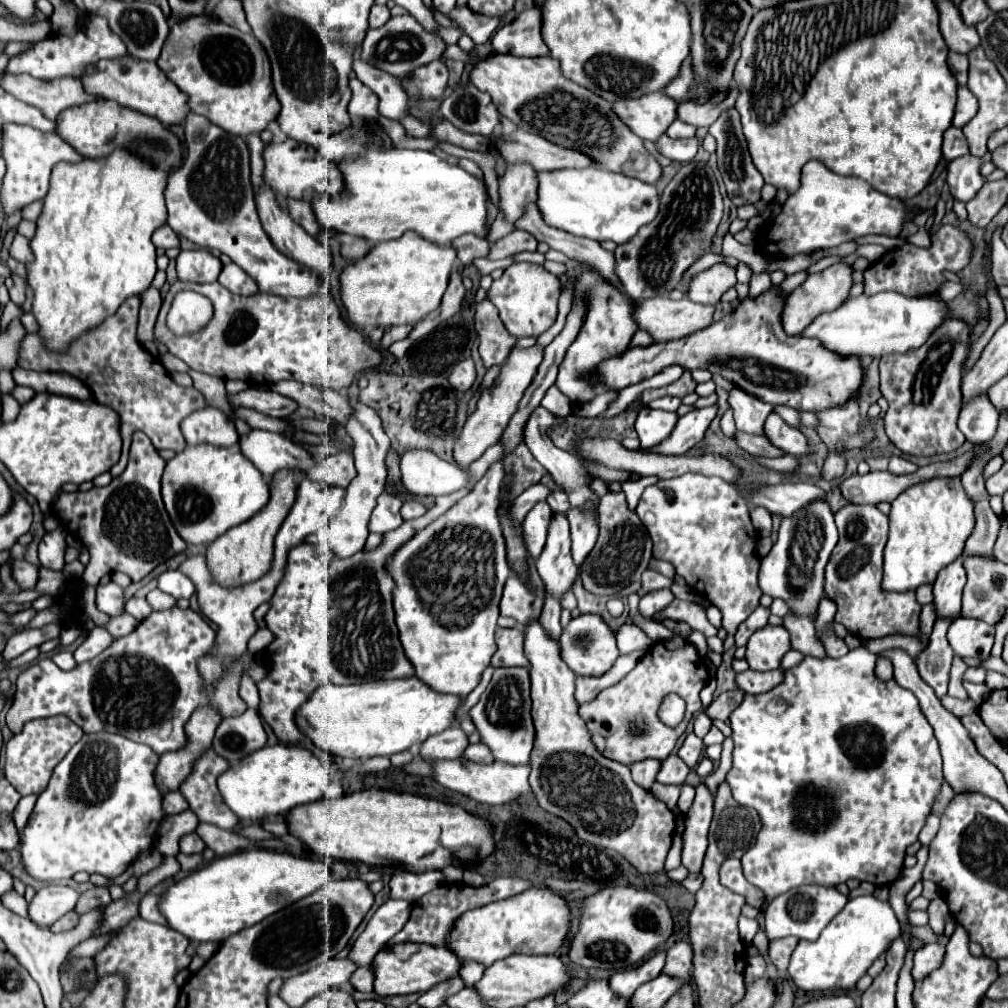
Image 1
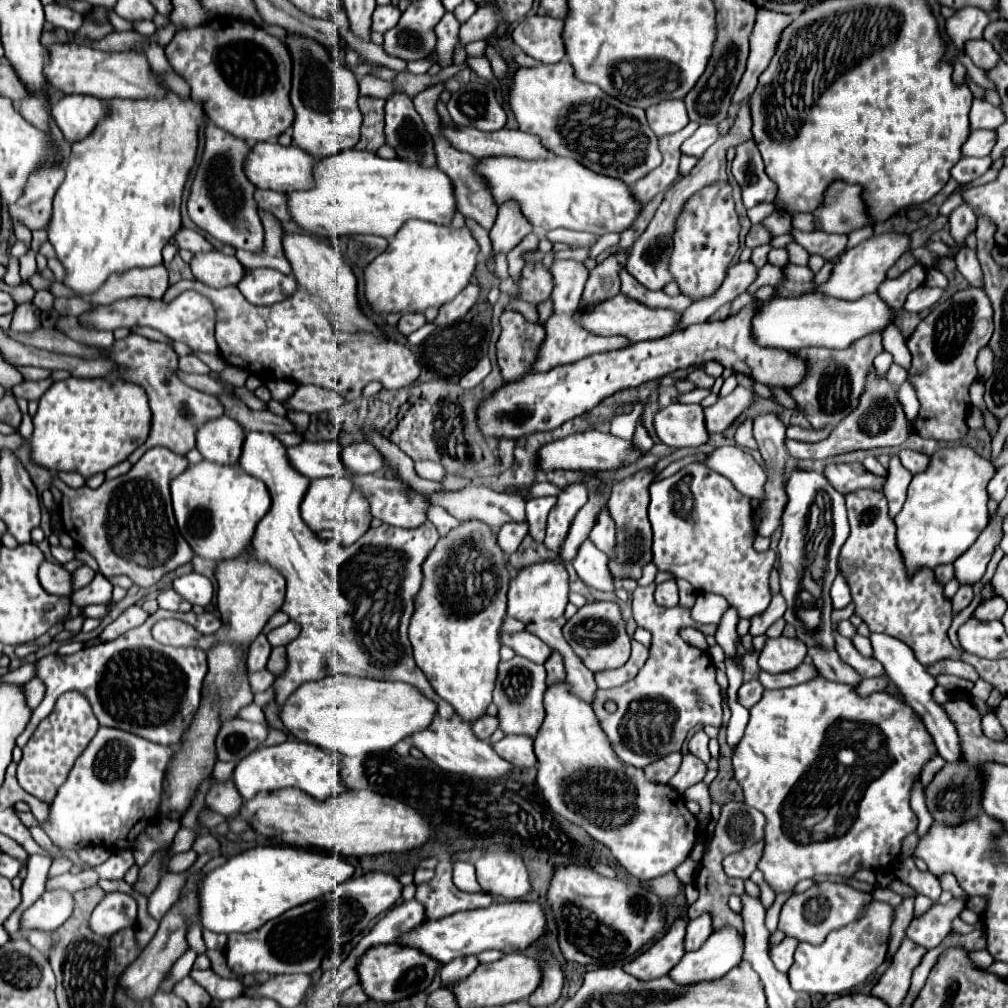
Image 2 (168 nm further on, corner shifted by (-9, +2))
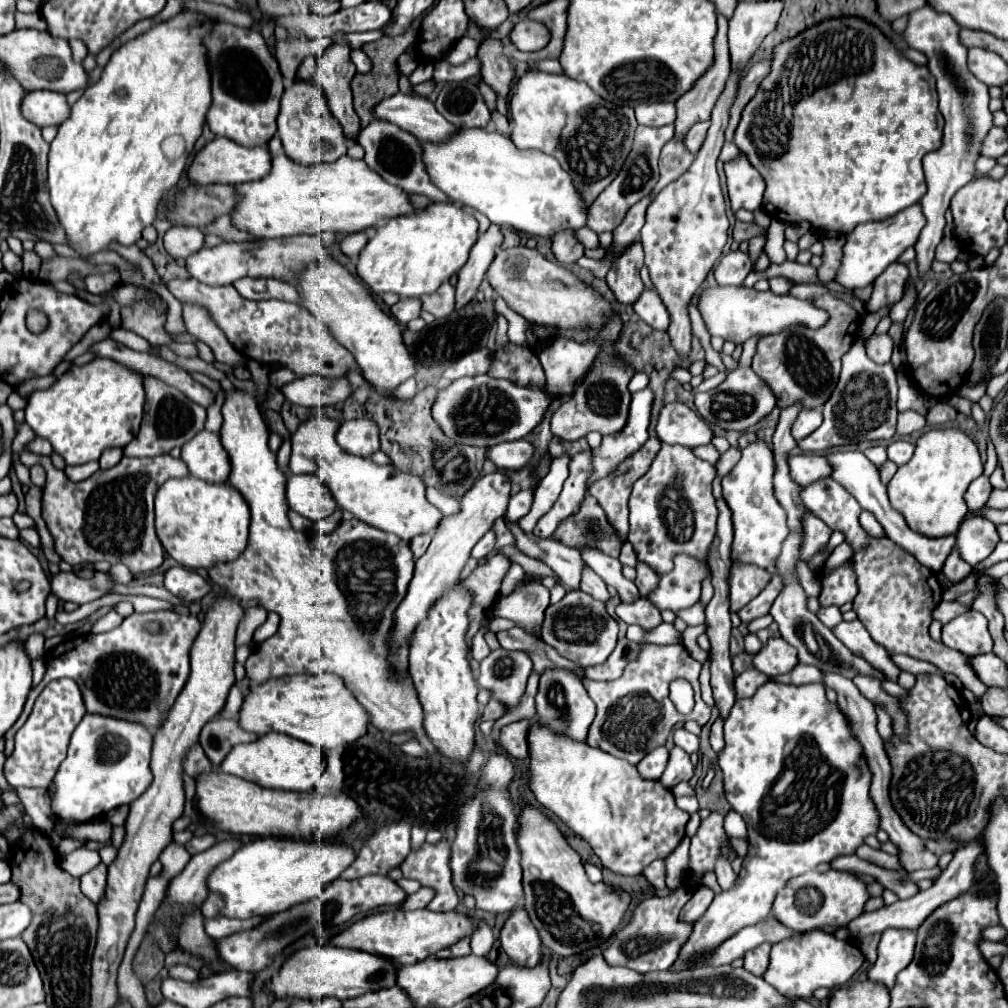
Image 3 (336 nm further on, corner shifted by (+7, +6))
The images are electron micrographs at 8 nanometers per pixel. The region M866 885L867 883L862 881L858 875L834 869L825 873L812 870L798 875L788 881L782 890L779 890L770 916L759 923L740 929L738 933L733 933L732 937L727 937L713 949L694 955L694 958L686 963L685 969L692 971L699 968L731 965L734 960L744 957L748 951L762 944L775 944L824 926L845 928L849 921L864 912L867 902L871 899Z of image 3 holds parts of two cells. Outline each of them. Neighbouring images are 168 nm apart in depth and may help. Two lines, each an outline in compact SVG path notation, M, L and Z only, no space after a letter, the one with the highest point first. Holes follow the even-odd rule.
M830 869L825 873L819 870L807 871L794 877L777 893L771 915L783 925L800 933L817 930L824 926L845 928L849 921L861 915L871 895L867 883L852 872Z
M770 915L759 923L744 927L733 933L732 937L720 942L720 945L711 950L702 951L694 955L685 969L713 968L722 965L731 965L734 960L740 959L762 944L775 944L799 935L799 931L783 925L775 916Z

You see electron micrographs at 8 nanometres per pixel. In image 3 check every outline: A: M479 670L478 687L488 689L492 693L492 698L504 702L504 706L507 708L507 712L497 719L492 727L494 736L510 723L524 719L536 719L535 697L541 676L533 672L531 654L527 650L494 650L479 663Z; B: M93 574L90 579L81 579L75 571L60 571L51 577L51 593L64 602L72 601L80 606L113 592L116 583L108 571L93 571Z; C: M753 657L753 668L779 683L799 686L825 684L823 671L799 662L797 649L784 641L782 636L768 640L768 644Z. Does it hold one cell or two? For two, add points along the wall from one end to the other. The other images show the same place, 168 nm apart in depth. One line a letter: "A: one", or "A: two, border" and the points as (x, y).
A: two, border (532, 671), (527, 679), (523, 694), (512, 708), (507, 710)
B: one
C: two, border (799, 662), (792, 670), (774, 679)

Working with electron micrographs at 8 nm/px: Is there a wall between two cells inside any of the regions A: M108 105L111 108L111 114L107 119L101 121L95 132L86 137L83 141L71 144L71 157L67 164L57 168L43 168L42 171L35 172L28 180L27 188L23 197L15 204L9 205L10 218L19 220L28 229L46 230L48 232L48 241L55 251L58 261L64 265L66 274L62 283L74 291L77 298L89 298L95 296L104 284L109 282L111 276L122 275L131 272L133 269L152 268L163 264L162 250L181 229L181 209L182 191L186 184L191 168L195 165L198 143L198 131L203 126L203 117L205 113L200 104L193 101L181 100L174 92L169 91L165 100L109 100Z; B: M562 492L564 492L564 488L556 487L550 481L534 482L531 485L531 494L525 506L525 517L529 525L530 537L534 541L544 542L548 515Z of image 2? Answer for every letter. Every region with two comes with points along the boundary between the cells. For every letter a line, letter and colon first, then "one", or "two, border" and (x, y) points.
A: two, border (64, 165), (62, 169), (64, 172), (63, 179), (53, 196), (51, 215), (45, 229)
B: two, border (529, 498), (543, 495), (556, 498)

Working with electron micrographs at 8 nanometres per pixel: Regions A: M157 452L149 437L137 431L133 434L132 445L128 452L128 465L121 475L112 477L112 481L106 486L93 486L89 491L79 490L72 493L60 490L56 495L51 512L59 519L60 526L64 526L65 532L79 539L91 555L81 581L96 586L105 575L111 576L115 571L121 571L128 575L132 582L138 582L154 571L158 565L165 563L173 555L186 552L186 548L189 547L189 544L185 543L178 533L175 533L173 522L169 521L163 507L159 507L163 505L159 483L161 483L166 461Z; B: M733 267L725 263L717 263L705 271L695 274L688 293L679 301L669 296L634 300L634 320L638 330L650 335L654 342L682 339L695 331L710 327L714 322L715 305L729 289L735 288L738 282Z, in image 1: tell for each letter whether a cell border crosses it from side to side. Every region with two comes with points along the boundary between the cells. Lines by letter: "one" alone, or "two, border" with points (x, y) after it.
A: one
B: two, border (685, 296), (695, 302), (714, 306)

